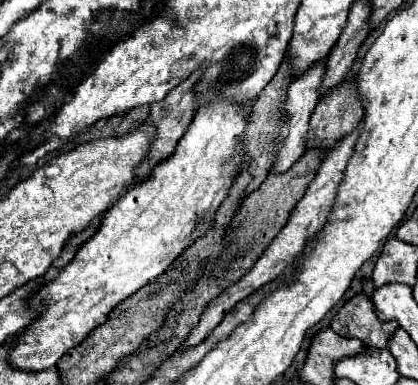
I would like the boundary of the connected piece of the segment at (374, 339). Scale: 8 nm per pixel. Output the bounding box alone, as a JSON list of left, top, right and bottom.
[331,295,399,349]

